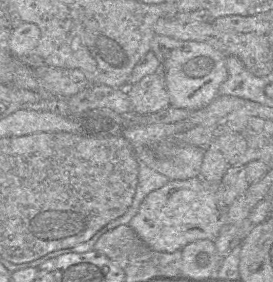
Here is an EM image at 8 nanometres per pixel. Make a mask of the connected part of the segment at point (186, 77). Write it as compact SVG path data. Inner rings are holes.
M155 35L151 41L152 51L159 61L160 74L170 99L170 105L190 112L209 105L218 95L220 85L227 79L226 55L212 46L195 41L180 41Z

